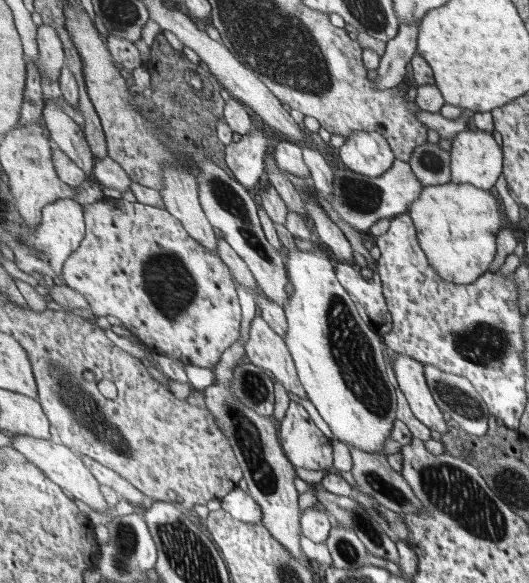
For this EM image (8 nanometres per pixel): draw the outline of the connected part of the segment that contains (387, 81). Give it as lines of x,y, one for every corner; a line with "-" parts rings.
420,22
400,26
395,39
387,44
386,52
382,55
377,77
374,79
377,89
392,90
405,81
407,65
412,63
418,53

